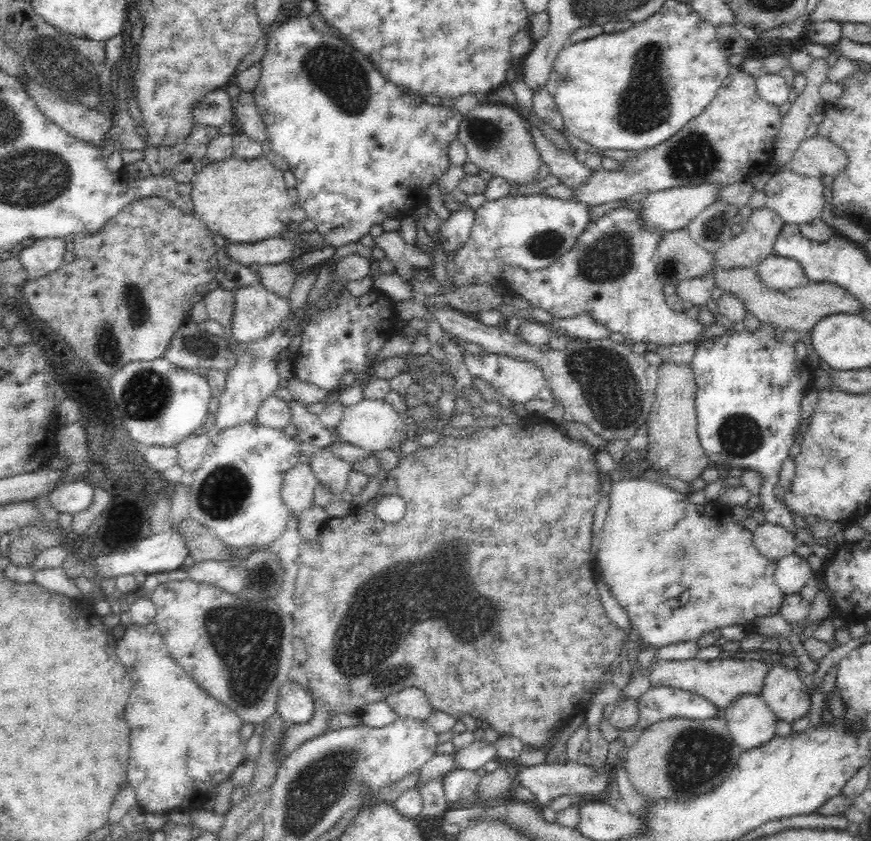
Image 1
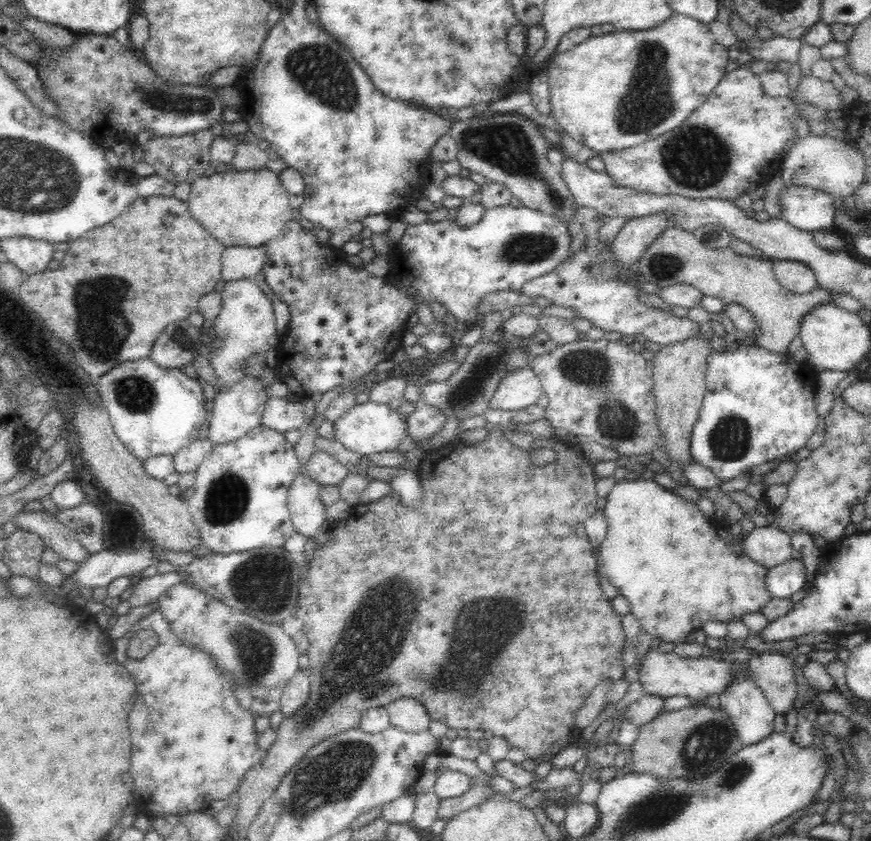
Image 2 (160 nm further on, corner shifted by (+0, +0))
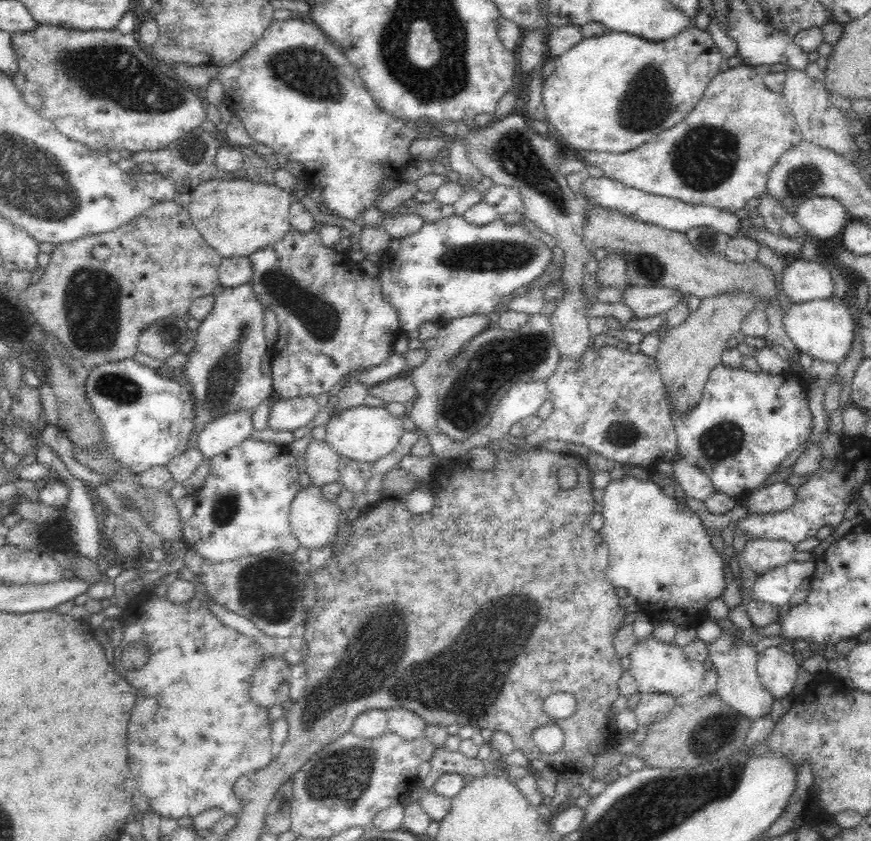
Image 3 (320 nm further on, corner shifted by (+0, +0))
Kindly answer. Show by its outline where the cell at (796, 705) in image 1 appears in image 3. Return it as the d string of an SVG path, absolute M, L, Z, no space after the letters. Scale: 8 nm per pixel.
M770 646L757 656L757 675L762 686L776 698L785 698L794 684L799 664L794 655L782 647Z

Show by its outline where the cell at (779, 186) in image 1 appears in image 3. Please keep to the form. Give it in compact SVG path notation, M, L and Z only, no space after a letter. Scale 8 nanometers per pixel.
M814 196L795 208L795 219L817 242L836 237L850 219L845 206L832 197Z

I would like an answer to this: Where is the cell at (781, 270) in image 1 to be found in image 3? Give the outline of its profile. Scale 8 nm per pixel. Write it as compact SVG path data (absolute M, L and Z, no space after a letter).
M795 258L786 264L782 286L792 303L802 303L832 298L835 282L826 262Z

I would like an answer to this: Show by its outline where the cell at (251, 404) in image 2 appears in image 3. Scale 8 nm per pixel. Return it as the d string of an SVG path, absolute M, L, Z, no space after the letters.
M246 411L226 413L214 418L198 433L198 449L205 458L225 454L248 439L253 431L252 415Z

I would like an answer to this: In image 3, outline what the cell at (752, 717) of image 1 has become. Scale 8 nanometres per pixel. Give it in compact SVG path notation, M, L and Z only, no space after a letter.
M736 627L736 633L729 629L720 628L718 638L707 643L706 651L708 651L710 662L718 674L713 692L718 694L722 703L728 704L728 707L757 722L761 716L770 713L775 697L759 681L757 675L757 656L759 653L748 640L749 634L750 631L747 632L738 627Z

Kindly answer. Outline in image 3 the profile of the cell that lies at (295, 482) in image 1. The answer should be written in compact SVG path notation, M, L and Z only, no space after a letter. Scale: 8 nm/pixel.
M320 487L302 488L289 512L289 523L299 546L309 552L330 546L340 527L339 513L335 502L327 500Z

